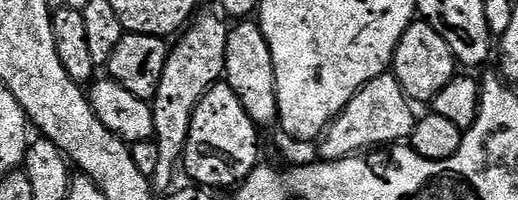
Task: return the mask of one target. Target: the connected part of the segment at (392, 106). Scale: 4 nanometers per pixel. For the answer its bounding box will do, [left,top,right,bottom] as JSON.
[318,73,414,160]

